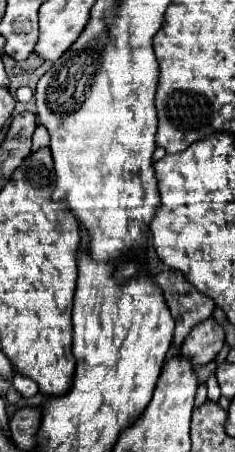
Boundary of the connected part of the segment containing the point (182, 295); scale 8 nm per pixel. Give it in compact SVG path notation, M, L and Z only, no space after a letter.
M163 270L153 276L153 282L161 288L169 312L175 318L173 350L177 354L185 336L197 324L201 324L201 320L211 318L215 310L215 302L203 296L201 292L197 292L197 288L189 284L179 270Z

